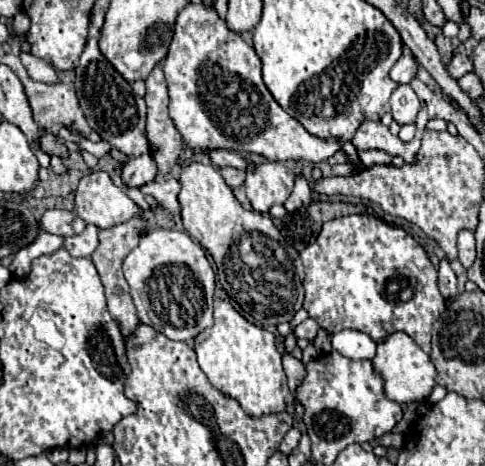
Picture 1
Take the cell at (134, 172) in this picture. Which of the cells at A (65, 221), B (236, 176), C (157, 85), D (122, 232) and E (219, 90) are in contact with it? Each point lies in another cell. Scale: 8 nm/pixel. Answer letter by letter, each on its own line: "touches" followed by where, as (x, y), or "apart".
A: apart
B: apart
C: touches (155, 163)
D: apart
E: apart

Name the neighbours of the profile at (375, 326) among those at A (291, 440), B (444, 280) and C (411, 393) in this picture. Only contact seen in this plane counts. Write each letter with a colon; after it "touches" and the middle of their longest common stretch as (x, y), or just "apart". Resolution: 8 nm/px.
A: apart
B: touches (438, 285)
C: touches (407, 335)

